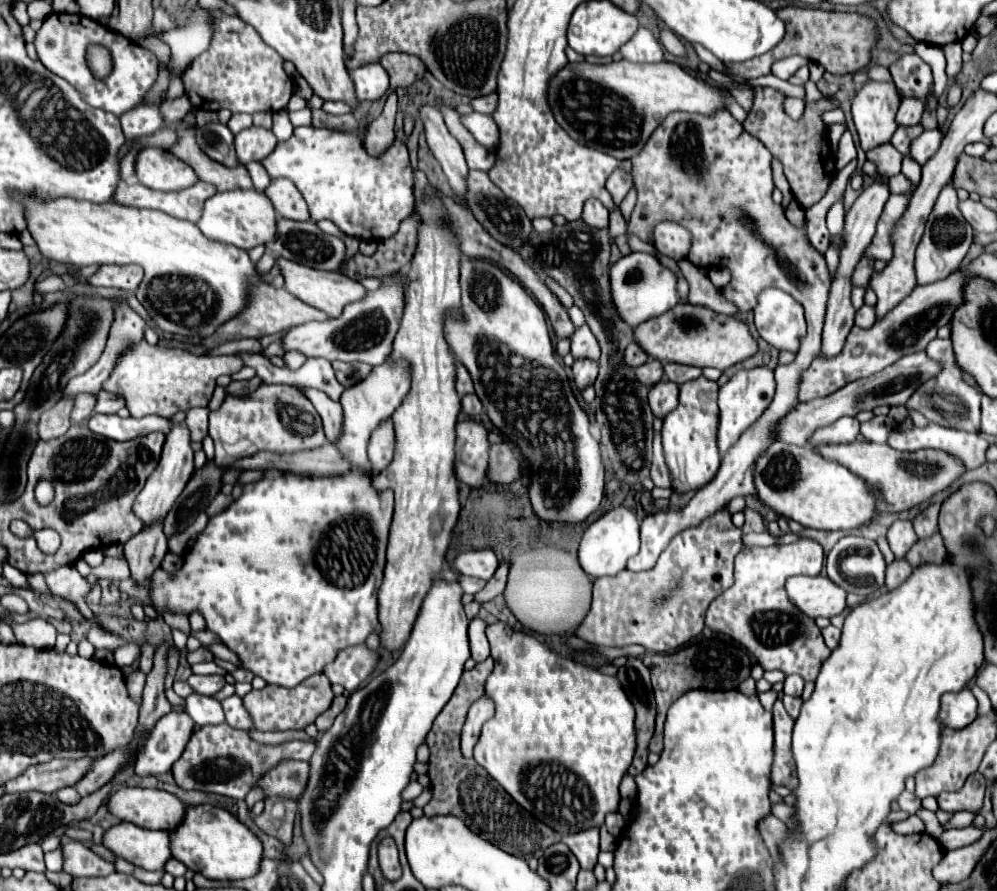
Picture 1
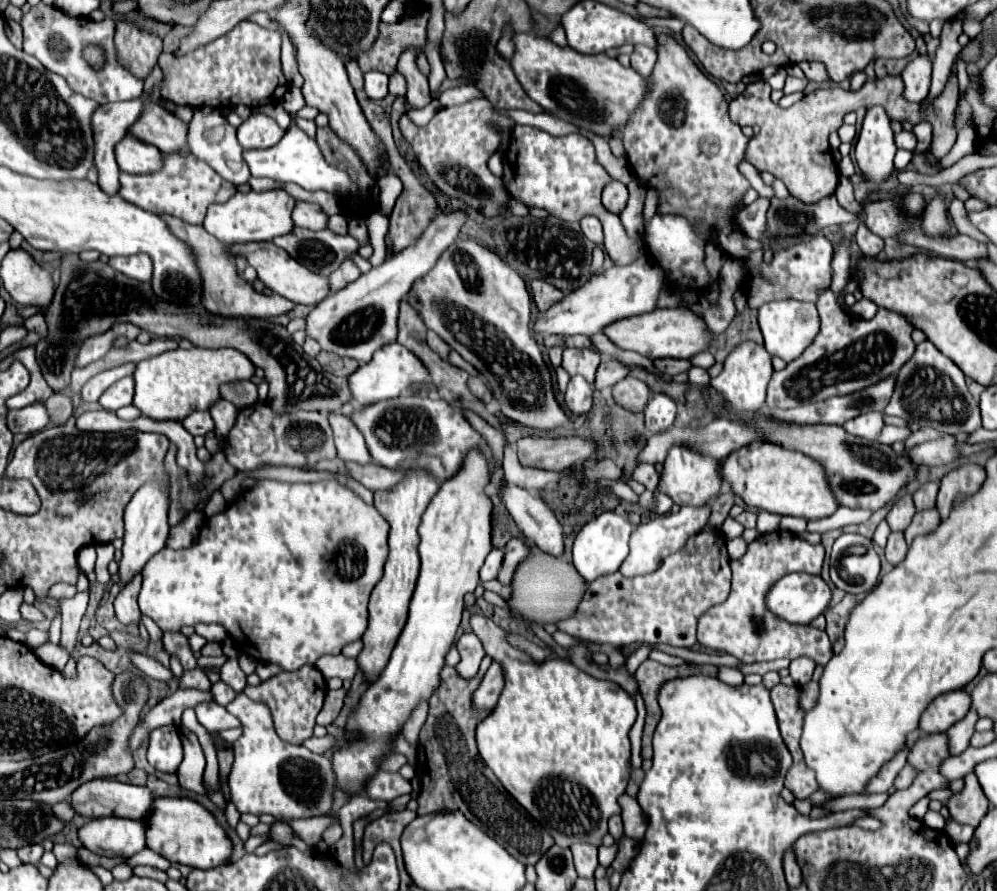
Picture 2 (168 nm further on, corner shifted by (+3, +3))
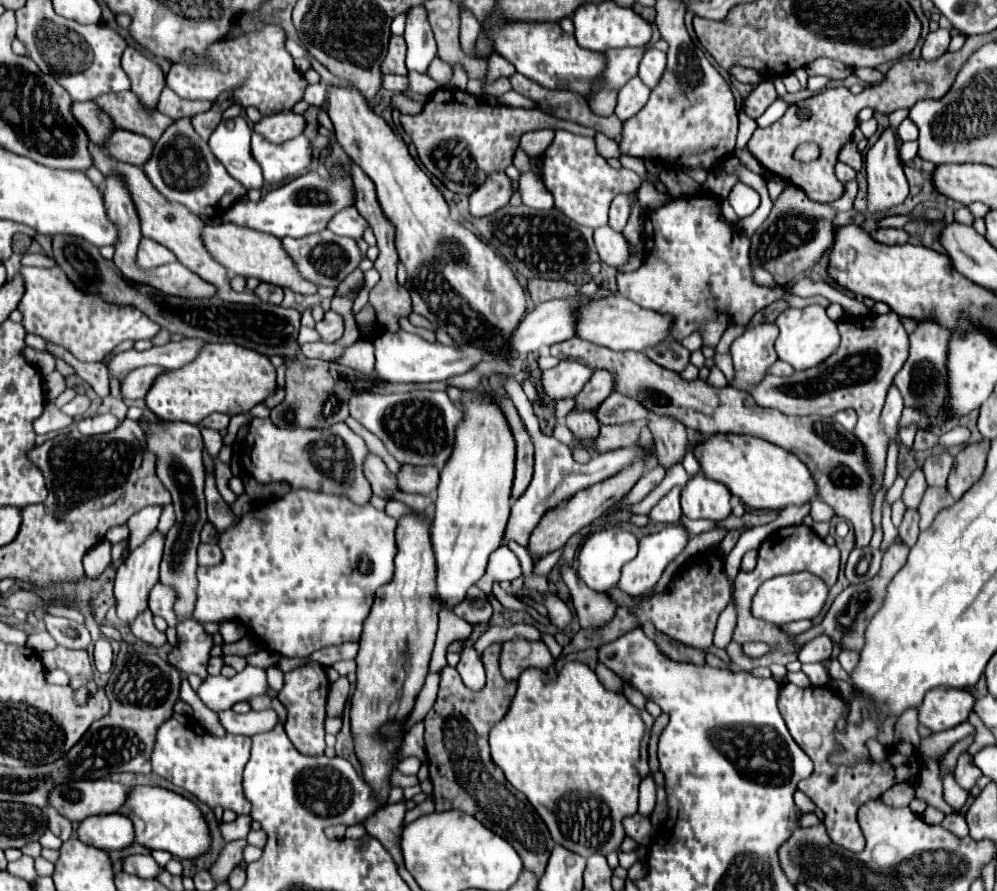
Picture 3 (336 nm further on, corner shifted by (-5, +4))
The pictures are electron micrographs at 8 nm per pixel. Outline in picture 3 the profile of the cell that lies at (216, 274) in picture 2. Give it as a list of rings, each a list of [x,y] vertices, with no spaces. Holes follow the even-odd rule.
[[[89,143],[89,151],[93,155],[93,163],[95,167],[103,173],[103,175],[109,175],[109,171],[121,171],[121,175],[125,175],[125,183],[129,183],[129,191],[133,191],[133,203],[137,207],[137,213],[139,213],[139,219],[141,219],[141,233],[143,237],[151,237],[155,239],[157,243],[165,245],[169,251],[175,253],[175,257],[187,267],[191,269],[193,273],[197,273],[203,281],[207,283],[213,283],[215,285],[215,295],[219,299],[225,299],[225,301],[235,301],[235,303],[261,303],[261,299],[253,293],[247,293],[247,291],[233,291],[231,283],[229,283],[229,273],[227,269],[217,263],[211,253],[207,251],[205,243],[203,243],[203,227],[205,227],[205,221],[199,219],[197,215],[193,215],[187,207],[181,207],[179,203],[173,203],[169,199],[165,199],[151,183],[149,179],[145,179],[145,173],[141,167],[129,167],[125,163],[119,163],[111,157],[105,155],[105,151],[101,151],[97,145]]]

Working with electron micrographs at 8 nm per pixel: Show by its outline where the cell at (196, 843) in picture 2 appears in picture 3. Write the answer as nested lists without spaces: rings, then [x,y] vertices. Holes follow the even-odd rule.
[[[133,787],[129,789],[129,799],[125,801],[125,807],[121,807],[123,815],[129,815],[135,825],[135,835],[139,845],[145,845],[147,849],[161,849],[169,851],[171,855],[179,859],[195,859],[199,855],[209,853],[211,849],[211,831],[205,821],[205,815],[199,811],[199,807],[173,791],[161,789],[161,787]]]

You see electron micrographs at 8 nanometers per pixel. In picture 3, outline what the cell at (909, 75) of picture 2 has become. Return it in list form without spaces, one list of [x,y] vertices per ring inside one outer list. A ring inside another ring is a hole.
[[[937,29],[937,31],[929,33],[921,47],[921,59],[925,59],[925,61],[939,59],[949,49],[949,41],[951,41],[951,35],[947,29]]]

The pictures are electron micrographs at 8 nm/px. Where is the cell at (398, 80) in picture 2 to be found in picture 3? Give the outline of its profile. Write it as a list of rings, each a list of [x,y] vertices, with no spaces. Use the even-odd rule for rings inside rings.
[[[409,73],[409,91],[413,91],[413,93],[421,93],[421,95],[425,95],[425,97],[429,97],[429,95],[433,95],[437,89],[439,89],[441,85],[435,81],[435,79],[431,79],[429,75],[417,75],[417,73]]]

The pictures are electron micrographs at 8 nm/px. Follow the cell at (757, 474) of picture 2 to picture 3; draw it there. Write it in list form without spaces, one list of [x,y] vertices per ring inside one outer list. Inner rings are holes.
[[[711,435],[709,443],[701,447],[701,469],[707,477],[727,485],[727,489],[737,495],[751,509],[773,509],[779,511],[789,505],[805,505],[817,499],[817,487],[807,465],[793,453],[751,435]]]

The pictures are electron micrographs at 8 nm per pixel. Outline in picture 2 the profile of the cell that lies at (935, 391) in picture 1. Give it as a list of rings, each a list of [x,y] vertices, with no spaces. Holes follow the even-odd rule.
[[[929,340],[917,344],[913,356],[899,368],[895,378],[895,392],[885,408],[885,414],[905,418],[907,422],[917,426],[937,428],[951,436],[971,434],[977,428],[981,428],[979,404],[967,390],[965,374]]]

